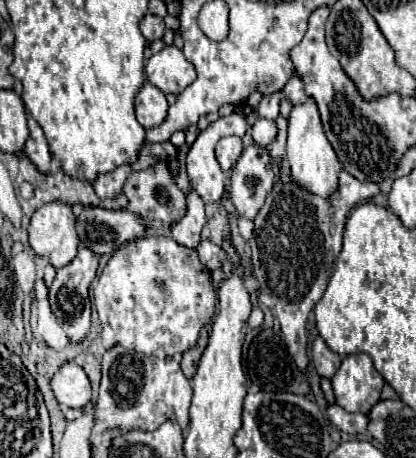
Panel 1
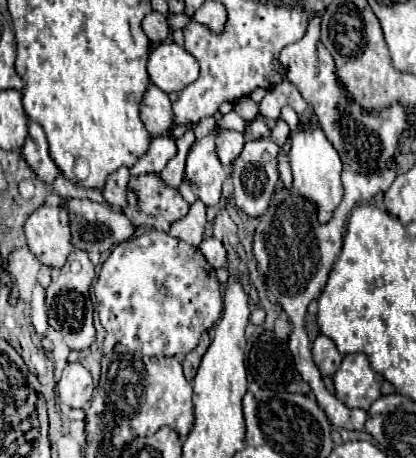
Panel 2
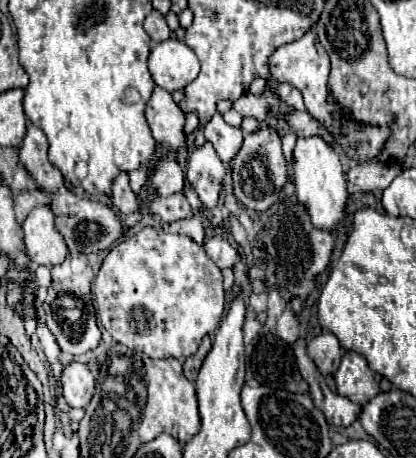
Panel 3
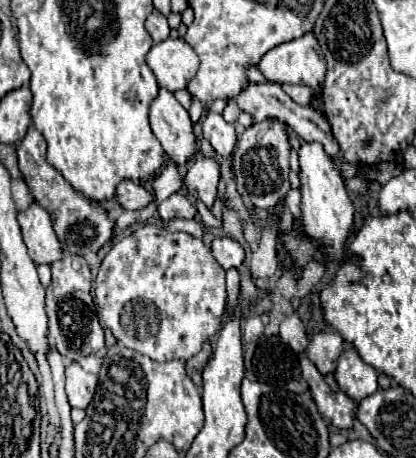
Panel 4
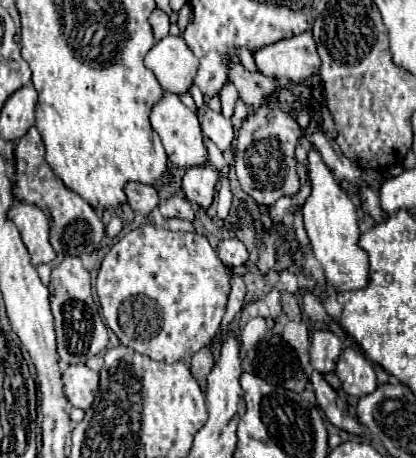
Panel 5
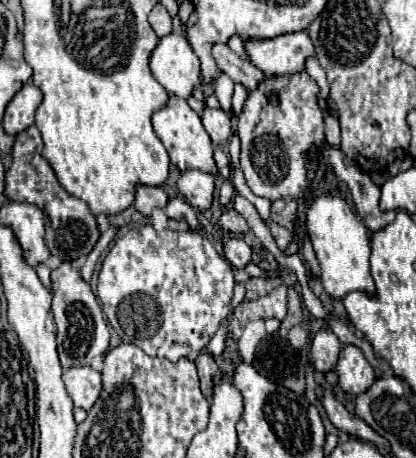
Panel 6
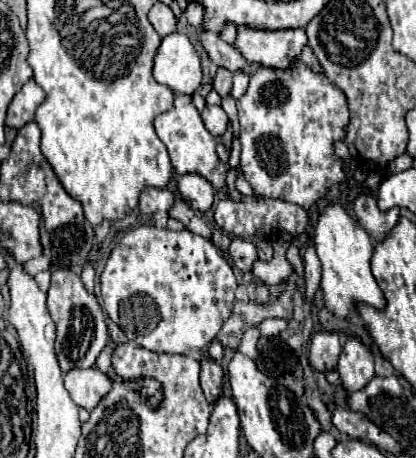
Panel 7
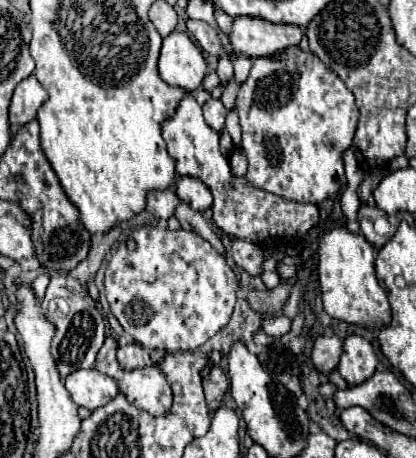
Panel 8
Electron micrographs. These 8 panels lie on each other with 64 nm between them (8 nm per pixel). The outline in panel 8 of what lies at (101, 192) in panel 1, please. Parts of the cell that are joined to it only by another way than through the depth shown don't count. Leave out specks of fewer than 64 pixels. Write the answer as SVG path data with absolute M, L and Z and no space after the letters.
M152 190L148 194L146 210L150 214L154 214L156 218L166 218L168 220L174 214L178 204L180 204L180 200L172 190Z

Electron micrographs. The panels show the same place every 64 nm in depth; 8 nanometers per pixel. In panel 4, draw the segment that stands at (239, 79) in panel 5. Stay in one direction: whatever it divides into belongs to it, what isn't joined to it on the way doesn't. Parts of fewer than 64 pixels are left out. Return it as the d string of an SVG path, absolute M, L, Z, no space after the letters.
M248 82L246 88L242 88L242 92L238 94L238 106L240 106L240 110L252 114L254 120L264 120L264 116L276 116L278 120L284 120L306 142L320 142L324 146L324 152L336 162L336 166L338 166L338 170L340 170L340 174L344 178L354 178L358 174L358 170L356 170L354 164L350 164L346 160L340 160L340 148L338 148L338 144L336 144L334 136L332 136L332 130L330 130L330 124L328 124L326 116L322 112L314 110L312 106L300 106L300 104L296 104L282 90L282 86L278 82L260 82L260 84Z

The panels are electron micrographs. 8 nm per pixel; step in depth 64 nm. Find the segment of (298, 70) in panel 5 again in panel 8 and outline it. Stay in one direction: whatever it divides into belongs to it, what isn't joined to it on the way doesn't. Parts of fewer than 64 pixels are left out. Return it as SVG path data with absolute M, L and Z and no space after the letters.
M236 16L232 20L232 34L228 36L236 52L248 52L248 56L268 56L268 52L280 52L288 44L298 44L302 28L294 24L272 24L264 18Z

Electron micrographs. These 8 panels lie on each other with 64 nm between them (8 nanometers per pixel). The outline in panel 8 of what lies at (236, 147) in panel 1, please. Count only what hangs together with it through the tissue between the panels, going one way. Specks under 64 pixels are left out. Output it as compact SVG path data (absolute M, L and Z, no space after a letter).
M210 98L206 100L206 104L202 106L204 108L204 118L206 118L206 124L216 130L216 132L222 132L224 130L224 120L226 120L226 108L222 104L222 100L218 98Z

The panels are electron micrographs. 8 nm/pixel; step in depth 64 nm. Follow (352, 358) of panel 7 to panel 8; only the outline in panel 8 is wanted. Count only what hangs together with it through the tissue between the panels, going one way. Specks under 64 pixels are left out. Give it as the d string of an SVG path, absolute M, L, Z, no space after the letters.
M352 334L344 340L344 352L338 364L338 372L350 386L368 380L368 376L372 376L372 372L376 370L376 364L376 352L366 338Z

